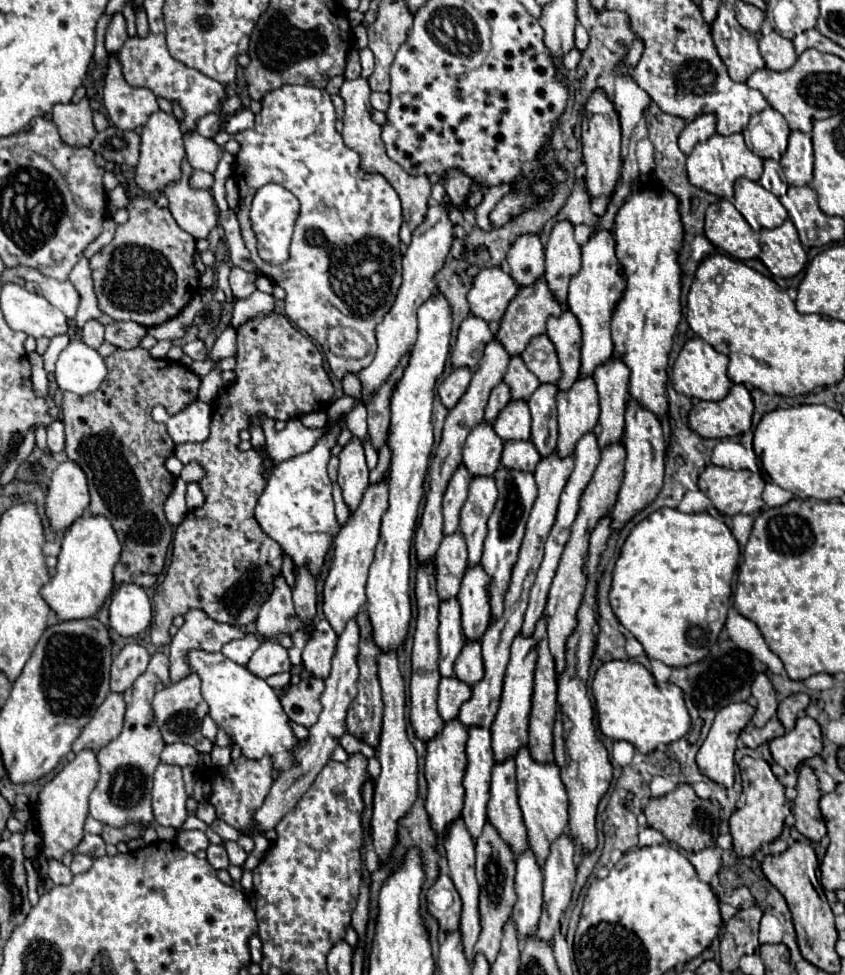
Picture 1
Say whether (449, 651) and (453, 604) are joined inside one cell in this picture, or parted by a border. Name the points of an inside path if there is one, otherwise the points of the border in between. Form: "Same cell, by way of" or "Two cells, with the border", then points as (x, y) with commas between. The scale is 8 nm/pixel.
Same cell, by way of (453, 643)

